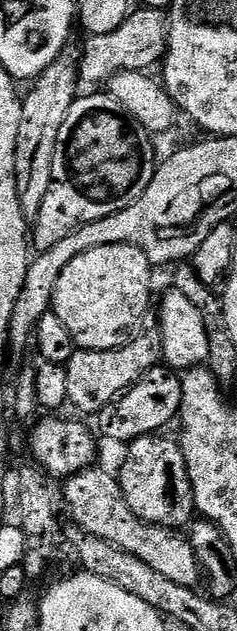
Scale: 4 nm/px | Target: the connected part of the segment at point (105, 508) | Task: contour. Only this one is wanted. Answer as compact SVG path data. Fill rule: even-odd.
M92 465L86 471L78 471L76 475L70 476L64 483L67 484L63 487L63 499L67 502L67 511L71 514L70 522L74 526L80 527L88 535L101 537L107 543L112 543L113 546L119 548L120 551L133 553L133 557L141 557L141 561L145 561L147 565L157 569L157 573L162 573L167 580L173 581L176 585L193 588L200 586L201 568L190 538L176 528L162 527L141 521L141 517L137 517L137 513L133 513L133 509L129 509L129 501L125 501L118 478L112 472L110 475L109 472L102 471L99 465Z

